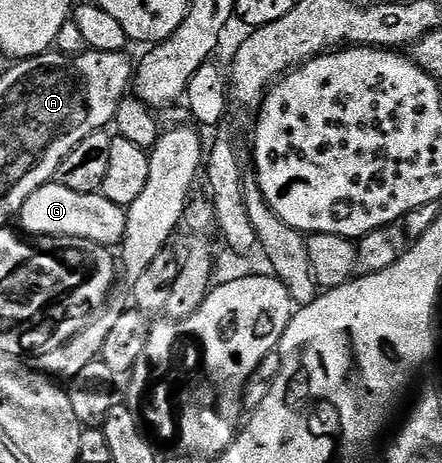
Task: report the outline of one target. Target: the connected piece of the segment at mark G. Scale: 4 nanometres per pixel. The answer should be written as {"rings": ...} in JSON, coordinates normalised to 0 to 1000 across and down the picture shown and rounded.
{"rings":[[[122,387],[111,397],[88,404],[52,438],[43,462],[45,492],[70,512],[170,512],[206,516],[226,529],[271,531],[278,508],[287,499],[285,445],[251,438],[226,413],[190,417],[161,413],[161,404],[143,404]]]}

